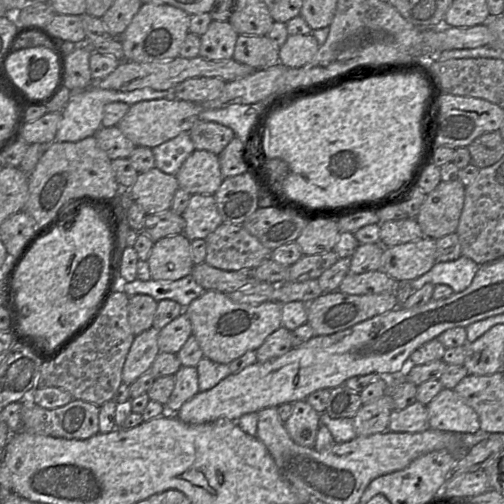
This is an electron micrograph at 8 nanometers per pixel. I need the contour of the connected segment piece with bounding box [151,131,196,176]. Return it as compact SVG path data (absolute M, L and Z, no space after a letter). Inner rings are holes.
M183 131L175 138L151 149L155 158L155 167L174 176L188 156L196 150L189 131Z

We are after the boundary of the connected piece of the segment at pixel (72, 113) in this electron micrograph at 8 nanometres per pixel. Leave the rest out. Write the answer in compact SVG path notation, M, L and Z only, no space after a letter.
M87 88L80 92L72 92L66 106L61 111L61 121L59 129L55 135L55 142L78 142L87 137L94 136L102 127L104 108L111 102L124 102L134 105L137 102L154 99L175 100L172 91L156 91L151 88L136 89L130 92L119 92L100 88Z

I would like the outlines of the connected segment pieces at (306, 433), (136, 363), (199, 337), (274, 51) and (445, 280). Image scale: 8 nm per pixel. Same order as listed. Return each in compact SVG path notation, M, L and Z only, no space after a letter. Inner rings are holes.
M307 401L293 403L293 412L285 428L296 444L314 448L319 426L320 414Z
M151 327L134 337L122 370L123 383L130 385L141 375L149 372L160 353L158 333L158 329Z
M205 290L184 308L184 313L190 320L192 335L203 355L213 362L229 364L248 351L256 351L269 335L282 326L281 305L276 301L260 304L236 303L225 293Z
M238 35L233 59L263 70L279 63L279 47L268 36Z
M462 255L454 261L437 262L427 273L410 282L414 291L431 283L448 285L459 293L471 285L479 268L479 264Z

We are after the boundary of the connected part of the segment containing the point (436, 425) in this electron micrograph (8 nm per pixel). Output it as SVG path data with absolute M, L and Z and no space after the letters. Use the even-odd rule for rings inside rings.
M443 388L426 407L430 429L458 433L480 430L477 413L454 389Z

